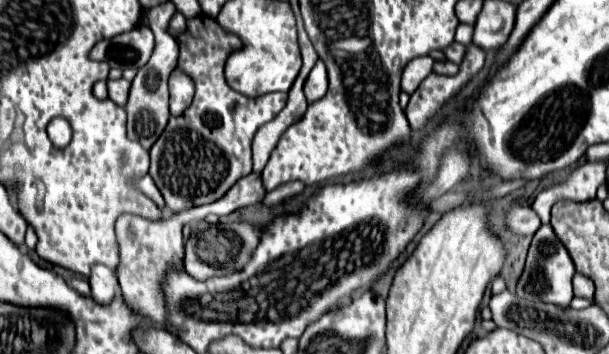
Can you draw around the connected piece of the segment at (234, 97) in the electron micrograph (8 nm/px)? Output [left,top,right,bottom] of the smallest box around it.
[150,18,288,214]

